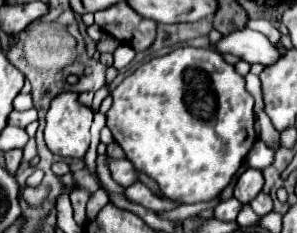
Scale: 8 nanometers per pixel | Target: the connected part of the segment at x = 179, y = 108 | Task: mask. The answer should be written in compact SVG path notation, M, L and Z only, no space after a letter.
M186 46L142 64L112 90L112 98L114 102L106 116L114 140L124 148L126 158L130 158L138 170L158 182L160 190L170 200L186 204L214 200L230 184L234 172L258 140L252 110L254 98L244 88L244 78L210 48Z

